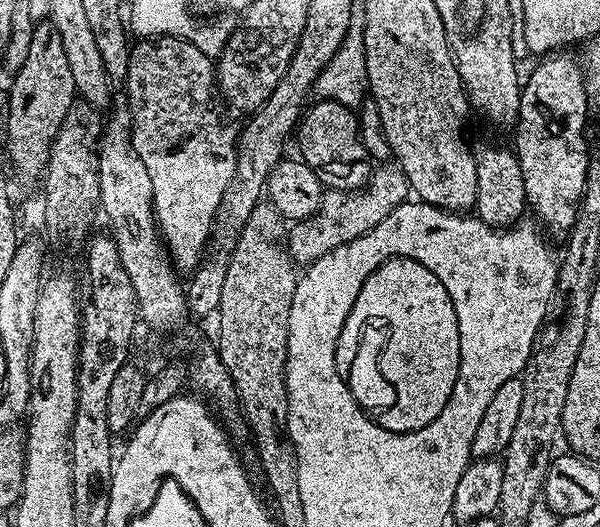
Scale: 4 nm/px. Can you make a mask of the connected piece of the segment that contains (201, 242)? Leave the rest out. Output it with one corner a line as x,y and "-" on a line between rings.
173,36
144,38
139,43
132,48
126,81
126,103
132,111
132,141
134,150
138,150
138,158
146,165
146,174
150,174
156,227
173,265
181,273
188,274
202,263
204,247
207,244
209,247
220,203
234,178
238,128
227,124
216,109
218,89
213,57
202,54
202,50
188,40

